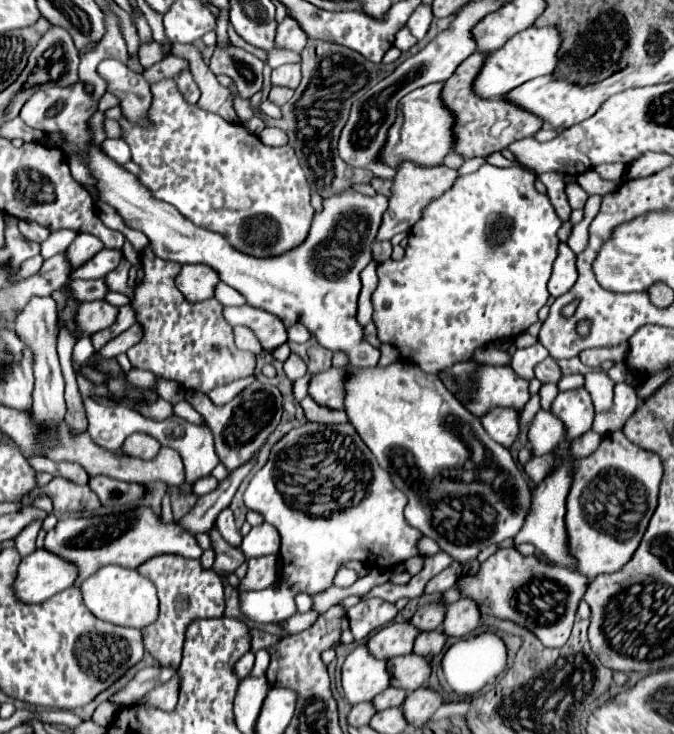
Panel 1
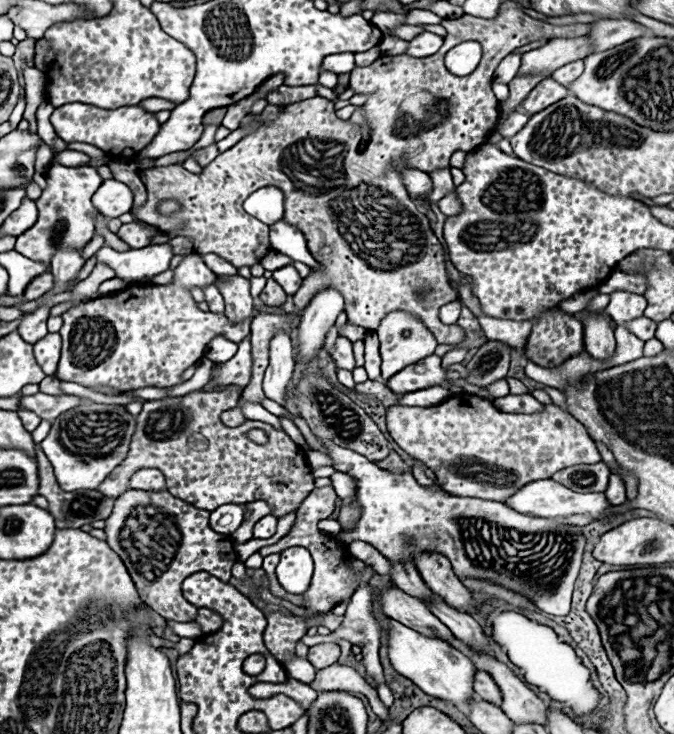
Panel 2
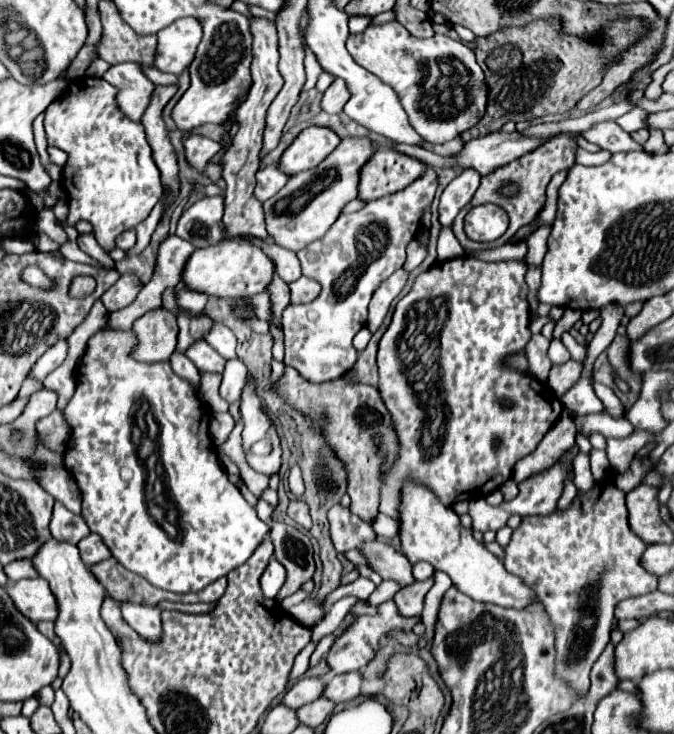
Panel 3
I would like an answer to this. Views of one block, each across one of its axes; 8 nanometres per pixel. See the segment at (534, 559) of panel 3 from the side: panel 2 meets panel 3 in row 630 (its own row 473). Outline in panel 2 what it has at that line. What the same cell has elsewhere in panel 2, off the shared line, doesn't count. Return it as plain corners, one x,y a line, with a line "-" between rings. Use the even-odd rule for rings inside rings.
604,462
598,464
578,464
564,468
552,476
552,480
568,486
570,490
596,490
604,492
608,488
610,470

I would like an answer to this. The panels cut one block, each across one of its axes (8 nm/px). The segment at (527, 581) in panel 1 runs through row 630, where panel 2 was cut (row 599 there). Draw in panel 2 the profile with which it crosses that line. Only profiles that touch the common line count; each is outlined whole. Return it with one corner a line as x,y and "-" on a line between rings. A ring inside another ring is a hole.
318,438
318,440
326,446
326,450
320,450
320,452
332,458
332,462
334,462
332,468
338,472
344,472
356,480
356,494
352,500
362,508
362,516
352,526
352,530
342,530
336,536
336,540
342,546
348,546
348,542
354,542
354,540
362,540
362,542
376,546
388,560
396,560
396,562
412,560
412,552
402,542
402,536
410,534
420,552
444,554
452,562
452,568
458,576
484,578
484,580
502,584
510,590
522,592
540,610
554,614
554,616
566,616
570,612
572,588
574,588
574,580
580,570
584,544
586,544
586,538
580,534
580,528
568,526
560,518
556,518
556,520
530,518
530,516
524,516
524,514
508,508
502,502
480,500
480,498
460,498
460,496
450,496
444,490
428,490
428,488
420,486
412,474
390,474
386,470
380,470
366,456
362,456
354,450
336,446
334,442
328,442
324,438

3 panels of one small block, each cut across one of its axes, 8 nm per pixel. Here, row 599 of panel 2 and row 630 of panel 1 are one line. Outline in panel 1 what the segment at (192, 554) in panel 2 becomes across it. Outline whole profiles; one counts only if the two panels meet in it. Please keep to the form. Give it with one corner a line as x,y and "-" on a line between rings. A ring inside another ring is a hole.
160,554
156,558
146,560
136,568
142,576
150,578
158,590
160,598
160,614
158,618
142,628
142,638
146,650
158,664
178,670
182,660
182,642
186,626
196,618
220,618
224,616
224,584
222,578
210,568
202,568
200,560
190,560
176,554

